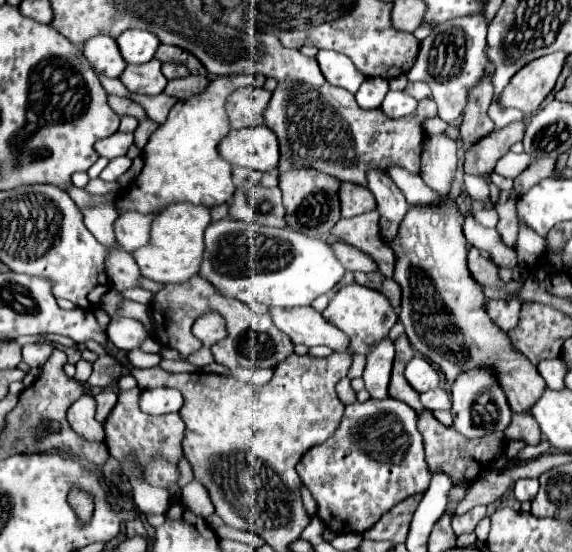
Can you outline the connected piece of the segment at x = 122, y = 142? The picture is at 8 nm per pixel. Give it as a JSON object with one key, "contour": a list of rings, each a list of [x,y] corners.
{"contour":[[[116,132],[104,140],[98,140],[94,144],[94,150],[98,152],[98,156],[104,156],[108,160],[112,158],[118,158],[122,154],[126,154],[128,146],[132,144],[132,134],[122,134],[122,132]]]}

